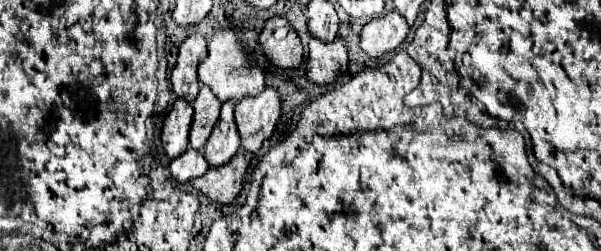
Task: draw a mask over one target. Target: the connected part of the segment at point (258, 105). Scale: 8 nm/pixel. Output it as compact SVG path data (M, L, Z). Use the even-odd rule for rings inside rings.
M267 88L251 98L241 98L235 106L235 120L241 132L241 144L249 152L259 152L263 140L271 138L281 118L281 96Z

